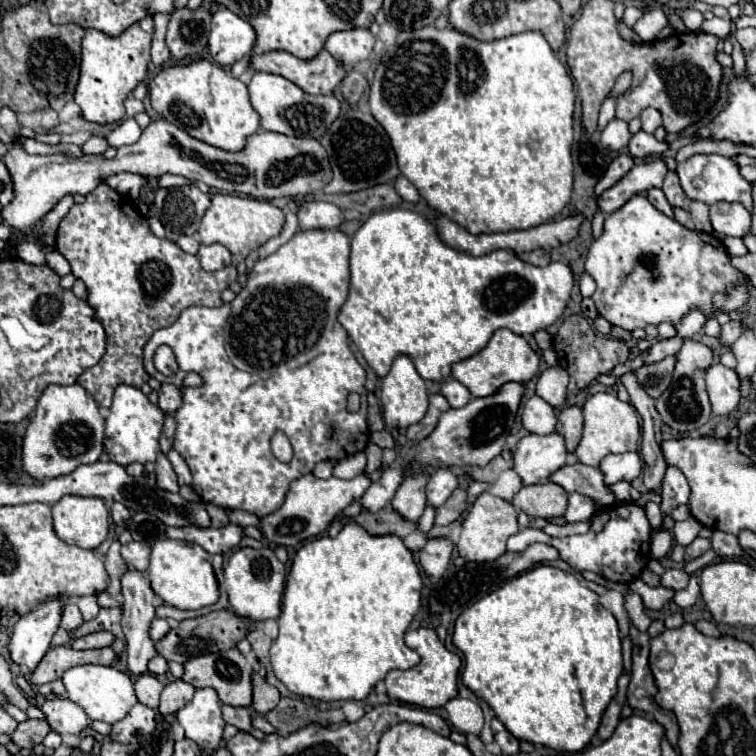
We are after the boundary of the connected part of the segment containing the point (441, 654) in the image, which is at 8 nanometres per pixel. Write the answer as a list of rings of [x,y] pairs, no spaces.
[[[418,628],[406,632],[406,646],[416,650],[420,654],[420,662],[408,670],[390,670],[384,678],[388,696],[406,704],[416,704],[422,708],[438,708],[444,706],[450,698],[458,694],[456,682],[458,682],[458,670],[460,670],[460,656],[446,650],[446,646],[440,642],[436,632],[432,628]]]

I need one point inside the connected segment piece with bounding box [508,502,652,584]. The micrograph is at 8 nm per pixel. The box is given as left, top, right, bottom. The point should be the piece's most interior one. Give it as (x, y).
(617, 547)

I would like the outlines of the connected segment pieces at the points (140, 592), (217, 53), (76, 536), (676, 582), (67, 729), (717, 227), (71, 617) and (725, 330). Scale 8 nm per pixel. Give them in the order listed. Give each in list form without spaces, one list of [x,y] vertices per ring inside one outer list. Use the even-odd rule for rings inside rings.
[[[128,568],[122,578],[122,596],[124,596],[124,608],[122,608],[122,628],[124,628],[124,634],[126,634],[126,644],[128,644],[128,670],[136,676],[140,674],[146,674],[146,666],[150,662],[150,658],[156,656],[156,650],[154,650],[154,642],[148,638],[148,626],[150,622],[154,620],[154,592],[150,588],[150,582],[146,582],[144,574],[140,570],[134,570],[134,568]]]
[[[218,8],[212,14],[212,32],[208,36],[208,48],[218,64],[226,66],[238,62],[242,56],[252,52],[254,40],[254,28],[228,8]]]
[[[64,496],[52,506],[54,532],[66,544],[98,548],[108,536],[108,510],[100,498]]]
[[[668,570],[662,576],[662,586],[672,588],[672,590],[684,590],[688,586],[688,580],[690,576],[684,570]]]
[[[68,698],[46,700],[42,704],[42,710],[50,728],[58,734],[78,734],[88,724],[86,712]]]
[[[716,202],[710,206],[710,222],[714,232],[744,238],[750,232],[750,212],[742,204]]]
[[[66,602],[62,606],[62,620],[60,620],[60,628],[64,630],[76,630],[82,624],[82,614],[76,606],[76,602]]]
[[[730,320],[728,324],[722,326],[718,340],[720,340],[720,344],[724,344],[724,346],[732,346],[740,334],[742,334],[742,324],[736,322],[736,320]]]

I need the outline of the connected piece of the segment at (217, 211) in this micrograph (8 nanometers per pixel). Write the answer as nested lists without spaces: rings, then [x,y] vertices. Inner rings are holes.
[[[214,194],[212,206],[206,210],[200,224],[200,240],[202,244],[224,244],[232,254],[248,256],[260,244],[266,244],[270,238],[278,236],[284,226],[284,212],[268,200],[256,198],[240,198],[232,194]]]

